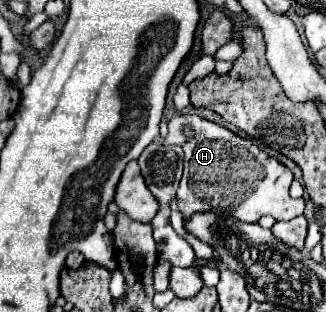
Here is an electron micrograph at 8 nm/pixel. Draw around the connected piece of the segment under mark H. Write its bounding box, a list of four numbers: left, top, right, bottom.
[164,116,304,222]

